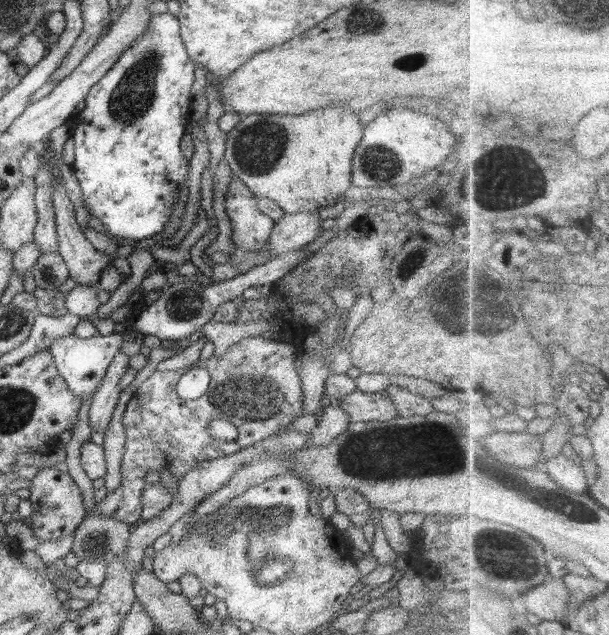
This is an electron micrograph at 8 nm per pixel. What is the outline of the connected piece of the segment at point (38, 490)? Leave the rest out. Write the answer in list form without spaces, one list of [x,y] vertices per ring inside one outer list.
[[[40,467],[38,474],[31,482],[29,500],[32,502],[32,531],[41,543],[58,540],[60,537],[74,533],[84,521],[86,508],[80,487],[71,479],[68,473],[62,473],[54,467]]]

